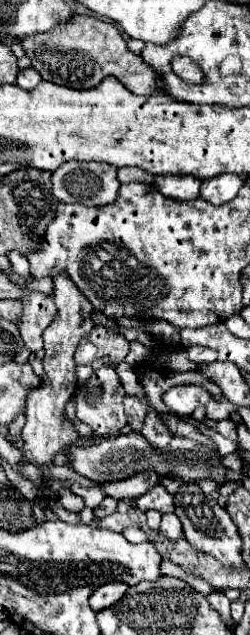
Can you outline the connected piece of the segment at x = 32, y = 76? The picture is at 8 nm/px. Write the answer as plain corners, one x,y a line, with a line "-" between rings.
33,67
19,71
17,85
19,85
21,89
29,89
29,91
31,91
31,89
35,89
39,83
41,83
41,75
39,75

